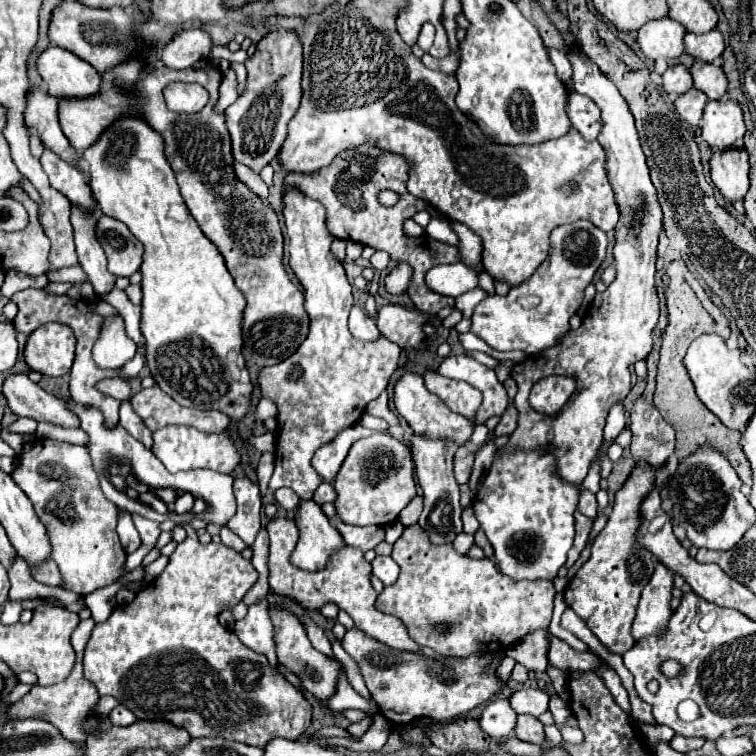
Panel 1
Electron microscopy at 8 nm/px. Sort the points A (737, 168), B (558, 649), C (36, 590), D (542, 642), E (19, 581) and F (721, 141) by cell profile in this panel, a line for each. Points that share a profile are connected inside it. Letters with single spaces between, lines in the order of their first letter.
A
B
C E
D
F

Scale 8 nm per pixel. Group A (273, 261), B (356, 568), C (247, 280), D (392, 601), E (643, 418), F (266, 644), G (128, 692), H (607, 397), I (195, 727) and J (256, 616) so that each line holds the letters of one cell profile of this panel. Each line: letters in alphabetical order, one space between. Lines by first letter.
A C
B
D
E
F J
G I
H

